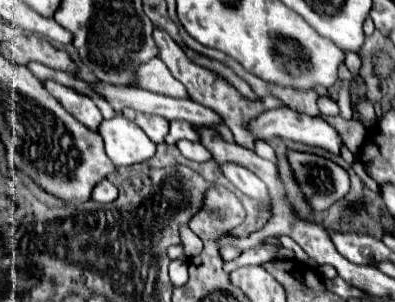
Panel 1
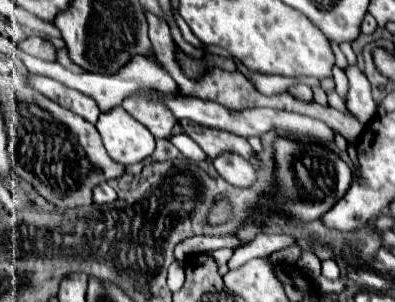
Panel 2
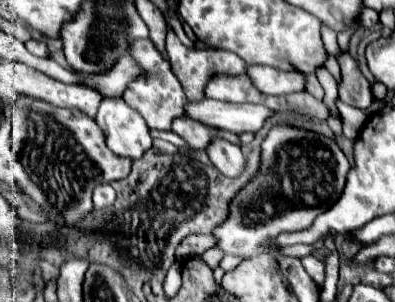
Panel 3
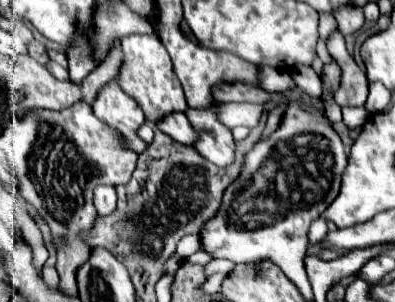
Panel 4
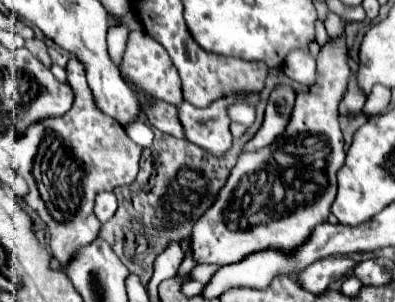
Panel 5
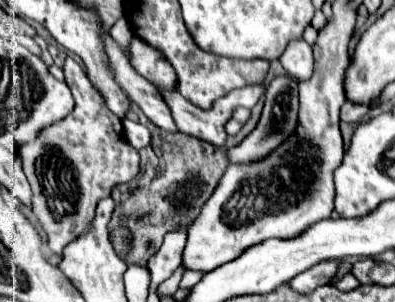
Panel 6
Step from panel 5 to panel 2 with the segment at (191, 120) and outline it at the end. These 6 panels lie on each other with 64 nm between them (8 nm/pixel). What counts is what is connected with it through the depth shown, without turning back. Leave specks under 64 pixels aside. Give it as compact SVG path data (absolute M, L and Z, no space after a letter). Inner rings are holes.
M222 152L212 162L216 172L234 186L250 186L256 178L252 164L248 164L248 160L236 152Z

